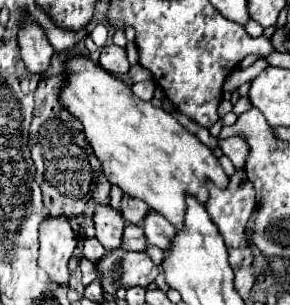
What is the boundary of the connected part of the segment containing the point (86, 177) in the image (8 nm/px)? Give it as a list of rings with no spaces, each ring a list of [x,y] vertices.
[[[50,76],[38,82],[34,92],[36,108],[30,126],[30,152],[36,166],[36,182],[42,188],[44,204],[50,216],[64,214],[70,218],[70,226],[78,238],[92,238],[92,212],[98,202],[110,202],[110,182],[100,172],[100,162],[92,156],[92,148],[80,134],[80,122],[72,118],[58,102],[58,88],[64,76]]]

